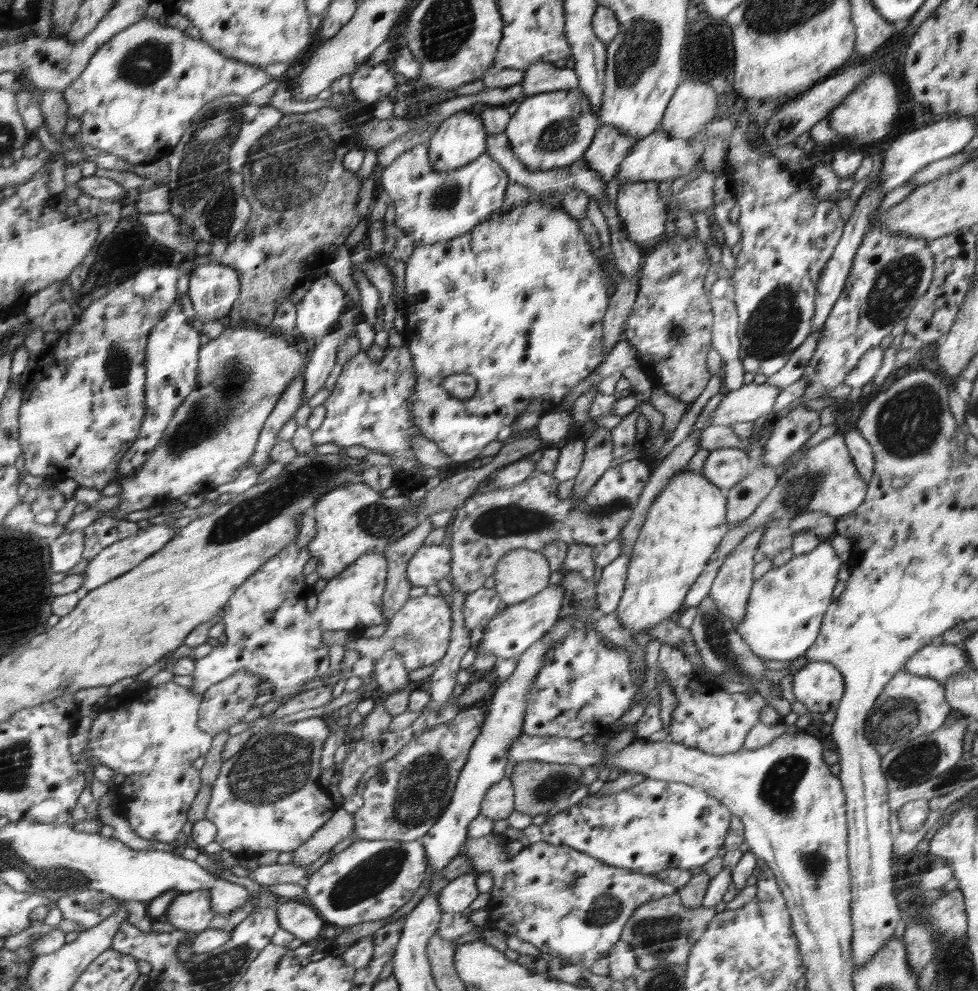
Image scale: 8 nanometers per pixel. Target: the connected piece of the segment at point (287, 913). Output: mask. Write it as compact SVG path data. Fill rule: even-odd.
M288 898L278 904L277 920L284 930L294 934L304 943L310 943L324 926L324 920L316 914L316 911L307 902Z

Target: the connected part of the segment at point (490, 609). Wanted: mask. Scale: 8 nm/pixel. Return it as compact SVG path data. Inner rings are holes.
M483 587L466 595L462 609L466 630L486 625L497 614L500 601L500 596L492 588Z

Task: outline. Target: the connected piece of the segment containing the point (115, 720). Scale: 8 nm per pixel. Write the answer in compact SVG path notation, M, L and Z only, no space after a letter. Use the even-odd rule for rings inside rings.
M170 681L157 686L148 684L137 692L130 690L128 695L121 694L118 696L119 706L113 709L98 708L98 717L89 732L88 746L77 763L89 774L93 767L88 767L87 762L92 762L96 768L110 766L114 772L126 775L122 796L116 800L120 805L119 814L130 822L133 830L142 838L176 844L186 822L191 820L191 809L204 785L202 771L194 767L194 762L200 756L207 756L215 739L214 735L200 727L204 696L204 693L196 693L192 688Z

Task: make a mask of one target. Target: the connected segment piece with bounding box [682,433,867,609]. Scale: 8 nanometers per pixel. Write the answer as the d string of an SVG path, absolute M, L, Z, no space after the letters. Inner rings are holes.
M836 433L826 438L818 445L808 449L808 452L792 466L792 470L782 473L775 487L760 502L755 512L744 519L740 527L727 532L724 540L719 544L715 555L708 560L699 579L685 597L682 608L698 607L710 595L711 585L723 567L724 560L731 555L735 547L742 543L744 538L751 535L756 528L768 523L770 519L781 519L781 524L790 517L796 517L804 512L824 512L834 519L845 520L850 517L864 502L867 496L867 482L860 476L855 467L854 458L847 447L846 436Z

